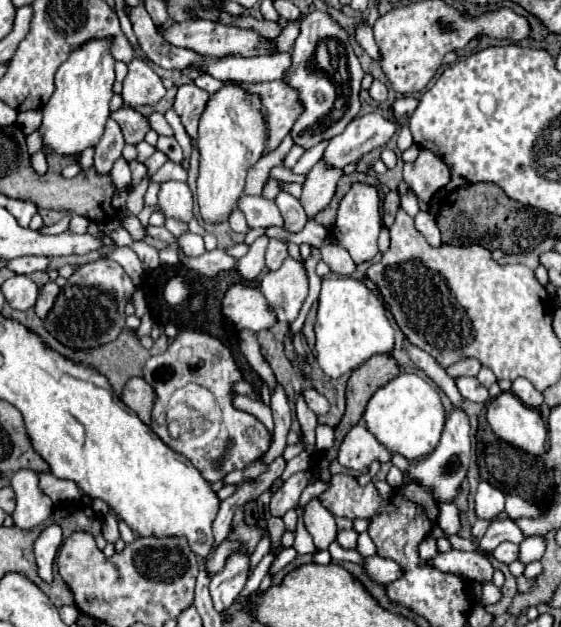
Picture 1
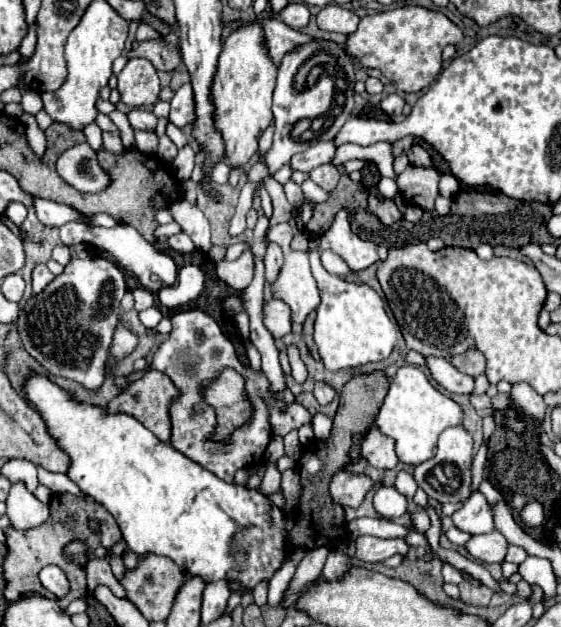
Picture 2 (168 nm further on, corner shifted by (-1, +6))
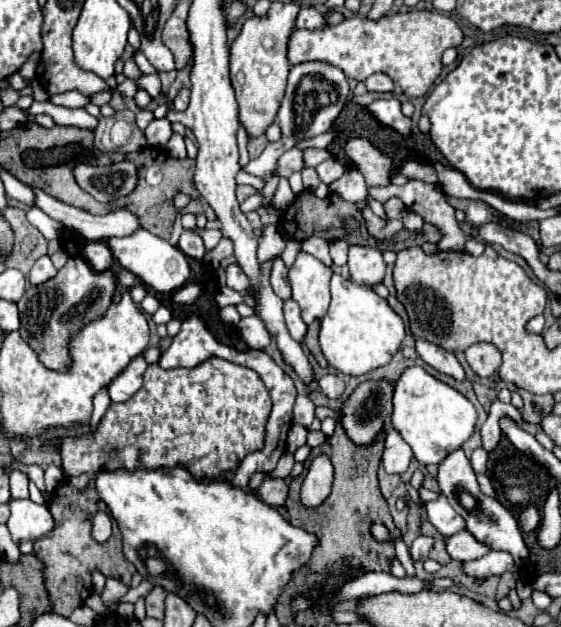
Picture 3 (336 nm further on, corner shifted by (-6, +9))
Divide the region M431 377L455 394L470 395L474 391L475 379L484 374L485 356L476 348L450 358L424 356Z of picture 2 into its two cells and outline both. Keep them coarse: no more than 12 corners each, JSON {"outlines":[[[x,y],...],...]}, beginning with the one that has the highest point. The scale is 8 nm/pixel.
{"outlines":[[[476,348],[449,359],[473,379],[484,374],[485,356]],[[424,356],[431,377],[455,394],[470,395],[475,379],[449,358]]]}

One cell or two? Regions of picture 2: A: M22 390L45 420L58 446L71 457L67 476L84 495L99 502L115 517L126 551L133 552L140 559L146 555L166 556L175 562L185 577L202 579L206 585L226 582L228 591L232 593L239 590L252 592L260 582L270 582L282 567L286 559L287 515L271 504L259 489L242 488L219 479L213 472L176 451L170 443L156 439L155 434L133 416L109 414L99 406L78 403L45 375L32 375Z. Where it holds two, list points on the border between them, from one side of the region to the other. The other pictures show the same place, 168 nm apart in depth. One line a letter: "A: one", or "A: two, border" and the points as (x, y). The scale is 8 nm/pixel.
A: one

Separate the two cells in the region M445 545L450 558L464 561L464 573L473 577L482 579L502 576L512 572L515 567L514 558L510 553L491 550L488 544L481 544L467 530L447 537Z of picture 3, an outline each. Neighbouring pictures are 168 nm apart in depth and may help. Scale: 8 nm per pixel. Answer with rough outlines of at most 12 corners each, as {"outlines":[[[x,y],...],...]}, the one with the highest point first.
{"outlines":[[[460,531],[445,540],[450,558],[475,561],[491,548],[472,533]],[[491,550],[464,562],[467,575],[482,579],[512,572],[510,553]]]}

